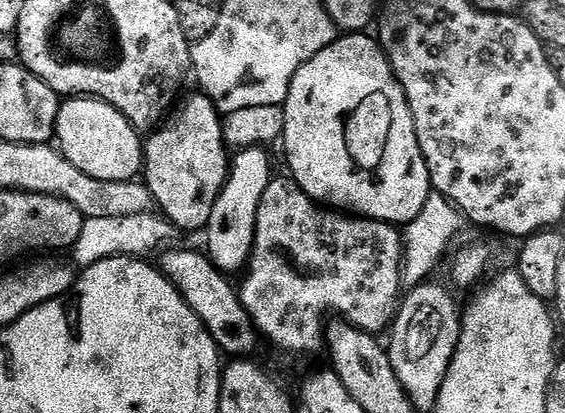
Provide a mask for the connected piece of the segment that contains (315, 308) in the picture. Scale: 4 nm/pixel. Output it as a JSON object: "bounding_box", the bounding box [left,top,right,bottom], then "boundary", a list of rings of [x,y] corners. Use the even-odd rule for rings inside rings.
{"bounding_box":[237,178,404,355],"boundary":[[[271,178],[268,189],[264,189],[264,197],[260,197],[250,261],[241,276],[242,287],[240,283],[237,288],[240,301],[249,313],[255,331],[265,338],[267,335],[280,350],[291,351],[294,355],[314,355],[318,350],[323,350],[328,322],[326,314],[329,311],[335,311],[335,316],[345,319],[362,331],[385,332],[398,314],[400,296],[404,291],[403,232],[392,223],[381,223],[378,219],[363,219],[327,209],[307,197],[293,178],[285,178]]]}

